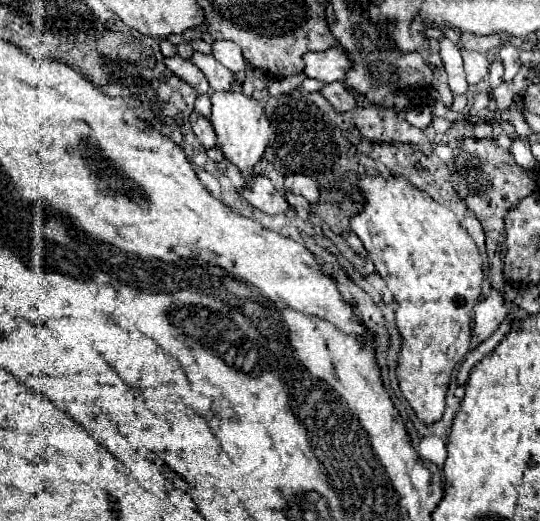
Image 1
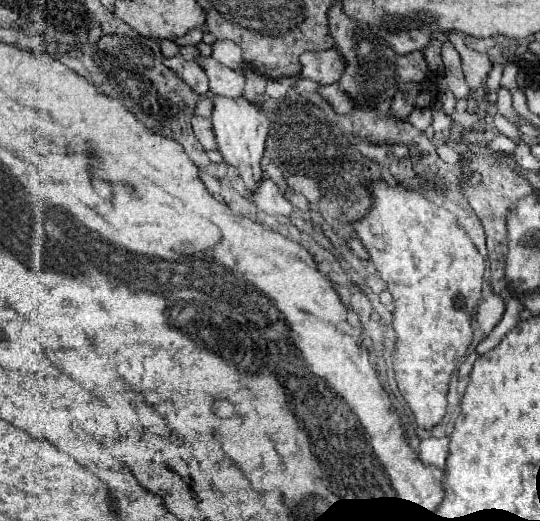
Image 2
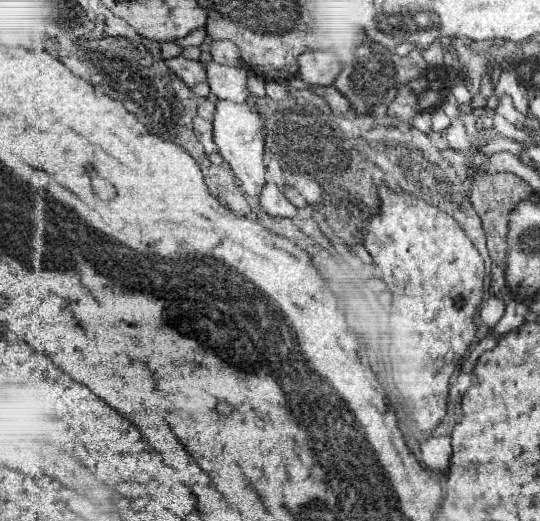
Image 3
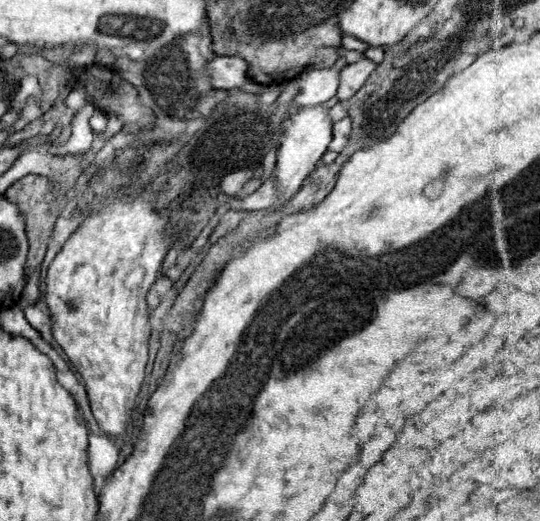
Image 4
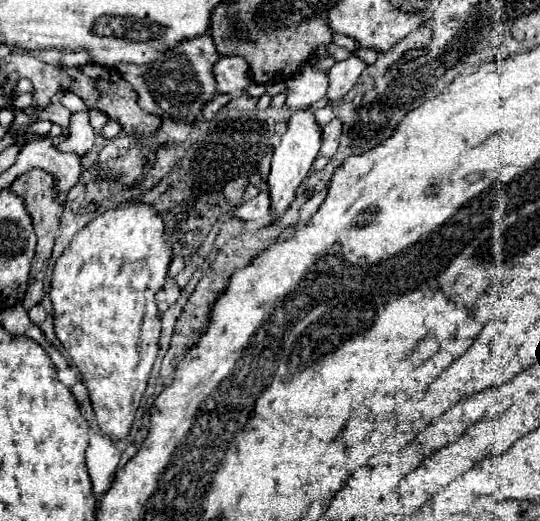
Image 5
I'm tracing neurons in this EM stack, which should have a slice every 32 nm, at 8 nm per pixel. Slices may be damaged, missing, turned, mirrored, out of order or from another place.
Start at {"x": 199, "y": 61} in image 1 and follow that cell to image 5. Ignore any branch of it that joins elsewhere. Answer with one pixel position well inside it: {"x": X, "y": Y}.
{"x": 306, "y": 88}

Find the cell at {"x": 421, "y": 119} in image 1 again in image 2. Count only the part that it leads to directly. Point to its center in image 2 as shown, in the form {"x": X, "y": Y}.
{"x": 423, "y": 118}

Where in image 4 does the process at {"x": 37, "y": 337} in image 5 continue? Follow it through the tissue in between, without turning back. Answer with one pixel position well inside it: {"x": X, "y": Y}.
{"x": 11, "y": 321}

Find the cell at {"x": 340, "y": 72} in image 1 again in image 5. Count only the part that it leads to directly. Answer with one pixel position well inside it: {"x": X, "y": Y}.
{"x": 231, "y": 75}

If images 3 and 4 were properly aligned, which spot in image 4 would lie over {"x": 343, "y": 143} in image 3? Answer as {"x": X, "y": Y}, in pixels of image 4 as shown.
{"x": 197, "y": 140}

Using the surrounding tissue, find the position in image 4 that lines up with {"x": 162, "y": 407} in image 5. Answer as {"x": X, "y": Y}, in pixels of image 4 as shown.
{"x": 156, "y": 408}

